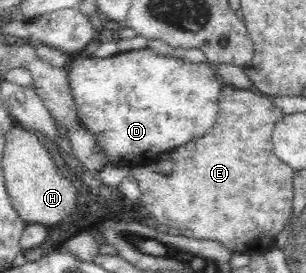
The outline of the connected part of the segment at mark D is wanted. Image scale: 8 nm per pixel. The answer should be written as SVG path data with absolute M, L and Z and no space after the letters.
M149 47L107 58L88 57L81 52L79 58L71 62L67 76L79 123L95 137L96 145L106 156L106 164L122 167L155 162L159 154L171 153L181 145L205 136L215 125L220 92L225 85L217 74L217 65L190 63L177 54L162 55Z

